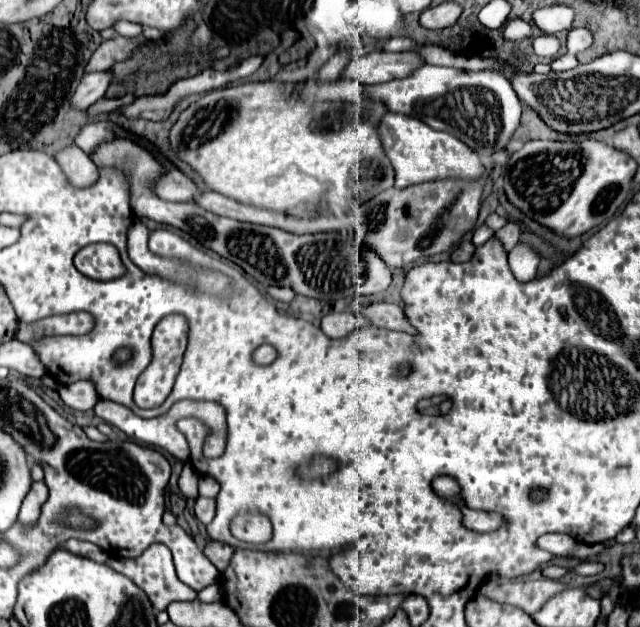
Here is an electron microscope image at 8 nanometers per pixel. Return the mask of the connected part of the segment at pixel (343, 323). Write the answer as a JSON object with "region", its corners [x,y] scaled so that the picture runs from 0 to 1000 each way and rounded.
{"region":[[[519,498],[519,501],[509,501],[500,514],[500,526],[513,536],[513,539],[534,539],[541,533],[547,533],[550,526],[556,526],[559,520],[569,520],[575,517],[572,507],[559,507],[556,501],[547,501],[547,498]]]}

